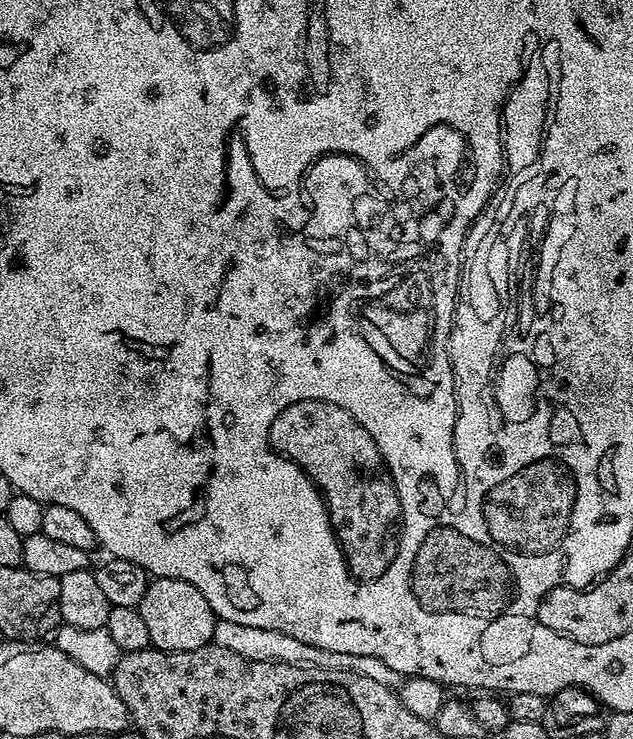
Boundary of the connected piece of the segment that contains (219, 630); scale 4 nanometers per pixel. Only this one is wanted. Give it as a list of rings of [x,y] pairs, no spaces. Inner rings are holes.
[[[217,619],[214,640],[223,648],[234,650],[234,654],[242,654],[242,658],[251,660],[277,660],[283,664],[299,664],[313,668],[345,668],[348,672],[366,674],[366,678],[374,678],[374,682],[382,682],[382,686],[390,689],[395,689],[402,680],[400,673],[390,670],[390,666],[386,666],[386,662],[378,658],[327,652],[306,642],[298,642],[298,638],[287,636],[278,630],[258,630],[258,626],[238,626],[238,622]]]

